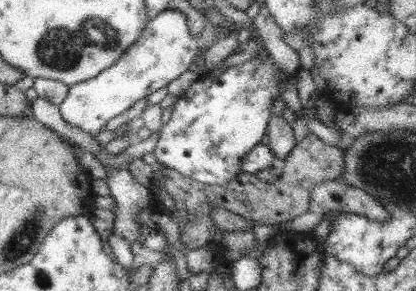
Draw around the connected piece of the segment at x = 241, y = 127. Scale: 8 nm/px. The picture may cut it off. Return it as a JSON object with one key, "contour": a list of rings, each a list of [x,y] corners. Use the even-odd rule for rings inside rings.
{"contour":[[[269,54],[255,56],[242,65],[221,71],[220,75],[210,79],[194,81],[179,96],[172,109],[166,115],[160,138],[153,151],[158,162],[166,168],[175,169],[182,175],[208,185],[224,185],[241,173],[240,164],[250,149],[266,139],[269,119],[273,115],[270,110],[274,99],[280,93],[279,86],[294,83],[296,73],[287,77],[278,69],[278,65]]]}

